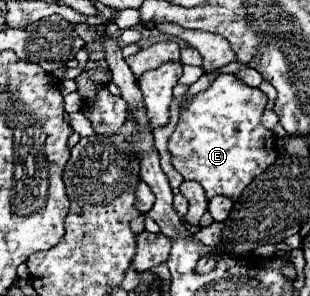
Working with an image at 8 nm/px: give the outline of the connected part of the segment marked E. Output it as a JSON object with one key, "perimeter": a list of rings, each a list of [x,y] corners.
{"perimeter":[[[221,74],[209,90],[197,94],[181,108],[175,132],[169,138],[173,168],[185,178],[199,182],[213,198],[223,194],[237,200],[245,186],[277,158],[275,136],[261,124],[267,96],[233,74]]]}

